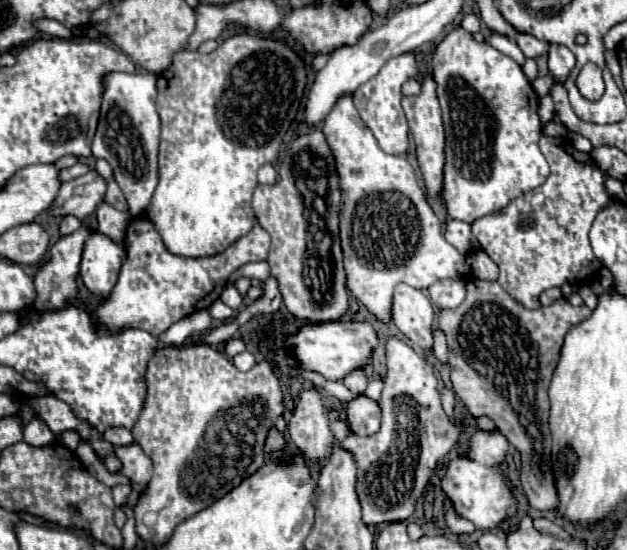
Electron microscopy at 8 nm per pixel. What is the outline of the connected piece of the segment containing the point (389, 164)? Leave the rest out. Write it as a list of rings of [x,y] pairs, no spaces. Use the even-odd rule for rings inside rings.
[[[343,96],[331,114],[323,122],[323,134],[335,158],[335,168],[339,176],[339,190],[341,190],[341,222],[339,222],[339,236],[347,272],[347,288],[351,294],[361,300],[371,314],[379,320],[389,322],[389,308],[393,298],[393,288],[399,282],[407,282],[415,288],[429,288],[441,278],[463,278],[471,274],[471,266],[463,254],[459,254],[441,234],[441,224],[433,214],[429,202],[425,200],[425,192],[419,188],[415,180],[413,166],[403,156],[389,156],[381,152],[375,136],[359,118],[359,112],[353,106],[351,96]]]

